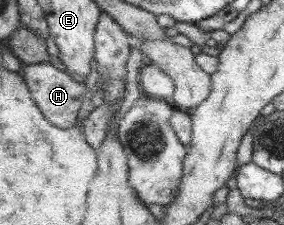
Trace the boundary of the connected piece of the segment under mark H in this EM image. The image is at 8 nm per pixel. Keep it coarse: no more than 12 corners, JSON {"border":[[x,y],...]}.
{"border":[[50,63],[25,65],[21,77],[43,117],[77,122],[84,85]]}

